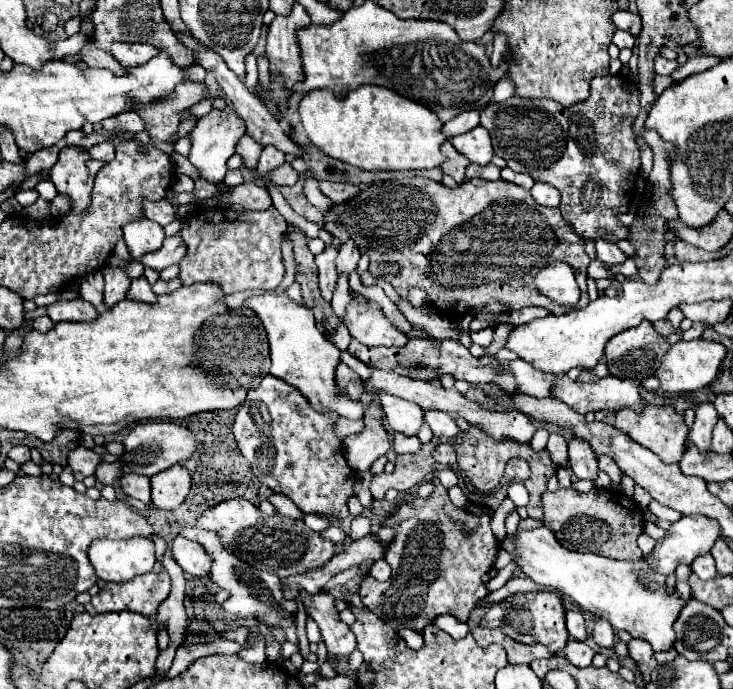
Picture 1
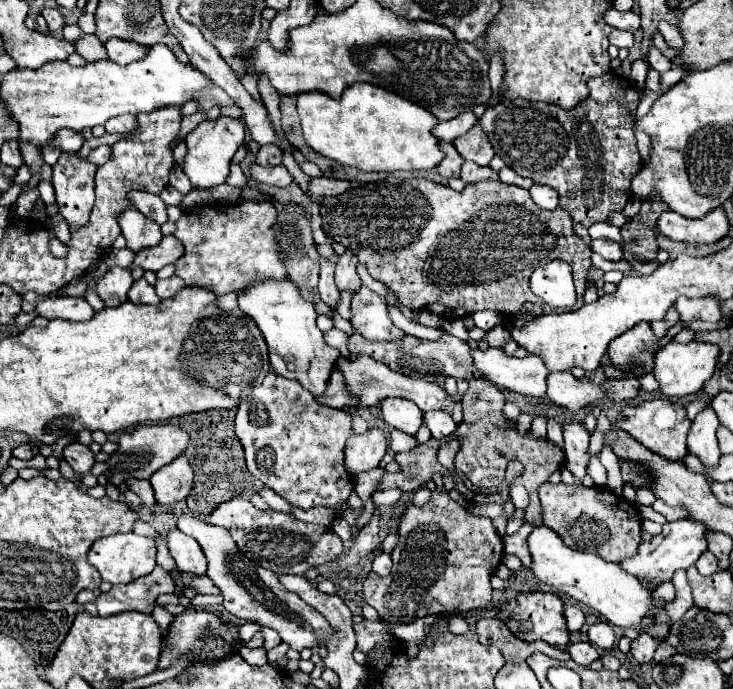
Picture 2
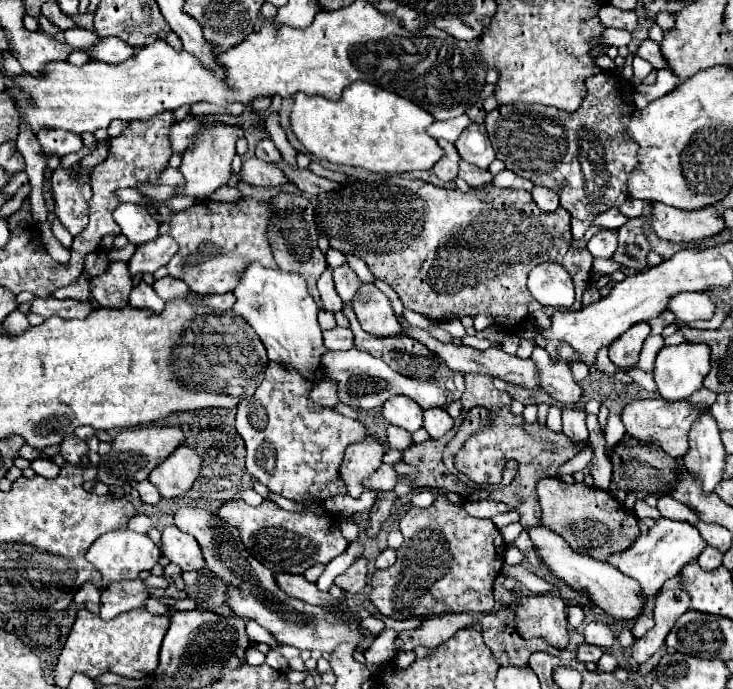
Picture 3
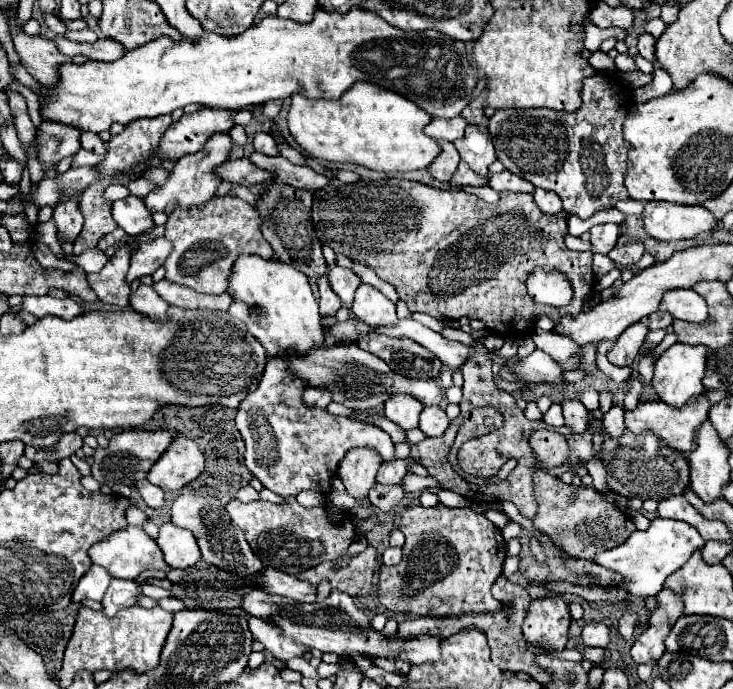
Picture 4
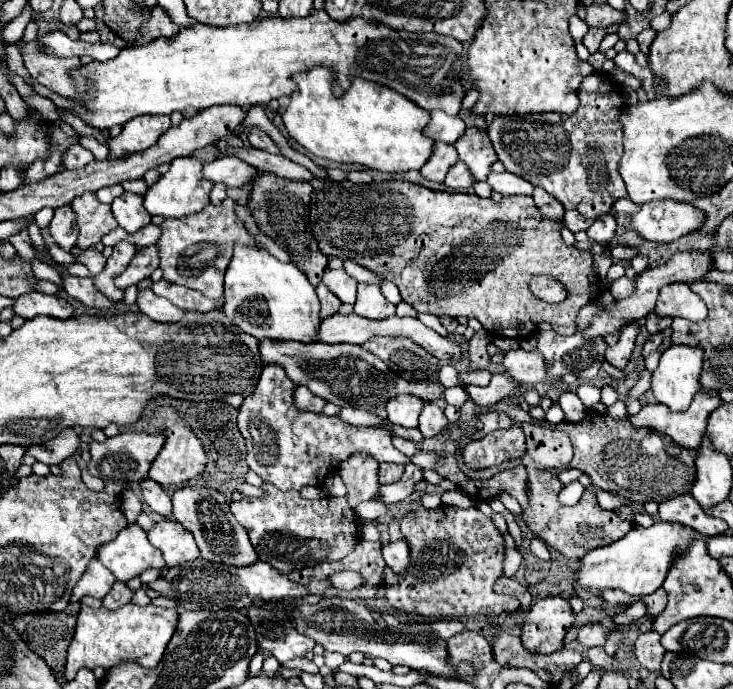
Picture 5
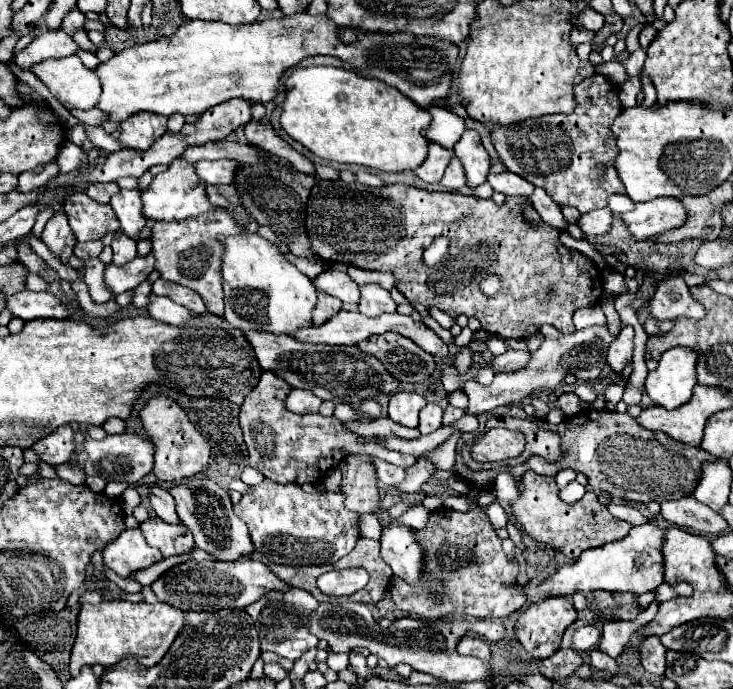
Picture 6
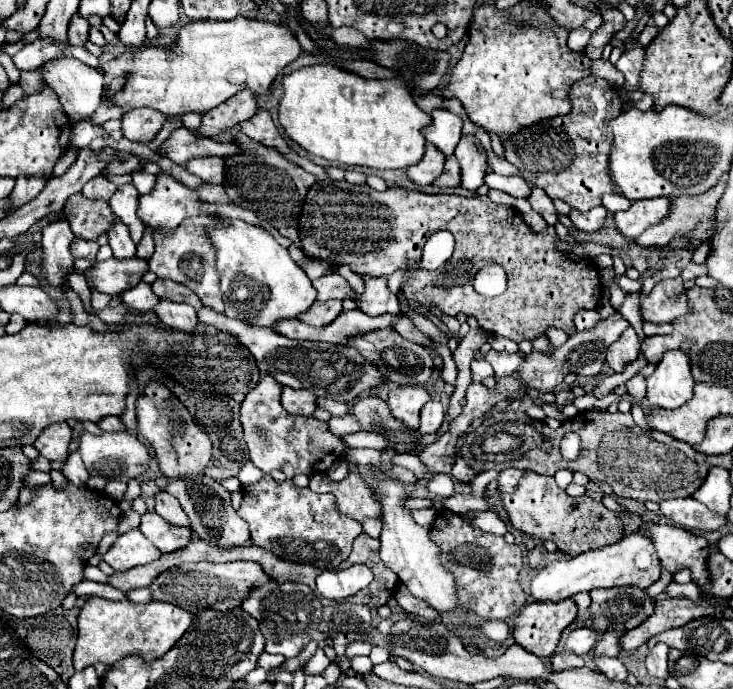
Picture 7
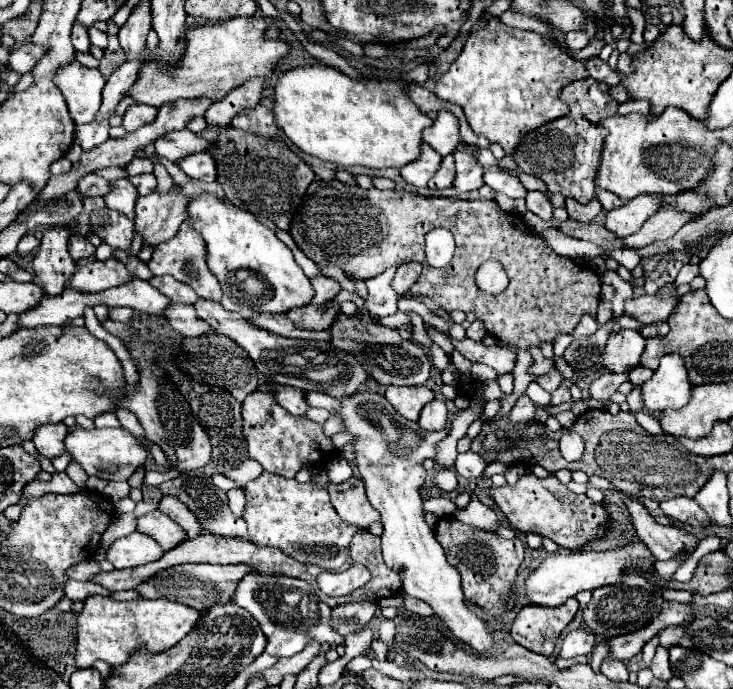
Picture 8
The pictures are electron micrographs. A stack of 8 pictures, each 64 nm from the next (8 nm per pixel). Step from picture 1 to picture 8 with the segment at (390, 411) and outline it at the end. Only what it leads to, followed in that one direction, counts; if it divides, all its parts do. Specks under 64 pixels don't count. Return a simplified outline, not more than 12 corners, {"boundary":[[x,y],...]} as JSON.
{"boundary":[[388,386],[386,400],[406,420],[434,400],[428,386]]}

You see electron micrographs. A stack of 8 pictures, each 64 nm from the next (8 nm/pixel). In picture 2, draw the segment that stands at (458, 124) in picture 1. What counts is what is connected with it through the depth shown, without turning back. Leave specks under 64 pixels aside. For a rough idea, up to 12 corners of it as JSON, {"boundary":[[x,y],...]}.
{"boundary":[[464,112],[448,122],[440,122],[434,134],[444,142],[466,134],[478,118]]}

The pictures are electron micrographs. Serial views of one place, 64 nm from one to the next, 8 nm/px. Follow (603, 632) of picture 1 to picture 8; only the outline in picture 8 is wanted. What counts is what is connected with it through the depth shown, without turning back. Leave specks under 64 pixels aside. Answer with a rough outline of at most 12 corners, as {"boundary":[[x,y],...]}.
{"boundary":[[572,630],[562,646],[562,658],[588,656],[594,648],[594,634]]}

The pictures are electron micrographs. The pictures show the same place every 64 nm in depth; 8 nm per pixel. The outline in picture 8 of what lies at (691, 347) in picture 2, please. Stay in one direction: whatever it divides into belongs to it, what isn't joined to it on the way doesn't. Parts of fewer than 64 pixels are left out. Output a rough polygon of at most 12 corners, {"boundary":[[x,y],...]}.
{"boundary":[[662,356],[642,384],[650,412],[688,404],[692,384],[684,360]]}

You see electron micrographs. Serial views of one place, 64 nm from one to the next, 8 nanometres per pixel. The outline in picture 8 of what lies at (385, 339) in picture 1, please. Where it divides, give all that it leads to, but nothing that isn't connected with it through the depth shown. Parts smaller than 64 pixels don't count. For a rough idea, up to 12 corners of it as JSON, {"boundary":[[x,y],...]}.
{"boundary":[[396,270],[368,278],[364,308],[372,316],[390,316],[398,310],[392,290]]}

